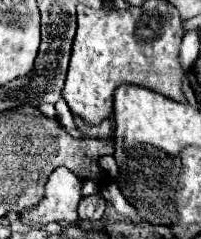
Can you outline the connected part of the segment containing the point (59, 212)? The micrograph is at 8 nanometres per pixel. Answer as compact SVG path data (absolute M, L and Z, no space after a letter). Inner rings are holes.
M57 167L47 181L45 197L35 211L23 213L23 223L65 223L67 219L77 219L77 205L81 195L83 179L77 177L67 167Z

